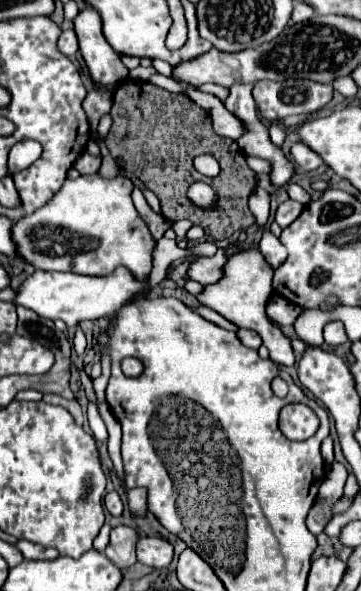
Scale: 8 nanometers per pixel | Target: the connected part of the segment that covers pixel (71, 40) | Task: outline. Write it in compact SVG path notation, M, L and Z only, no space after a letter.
M64 28L62 36L58 38L58 50L64 56L74 56L78 52L78 40L76 40L76 34L72 28Z

